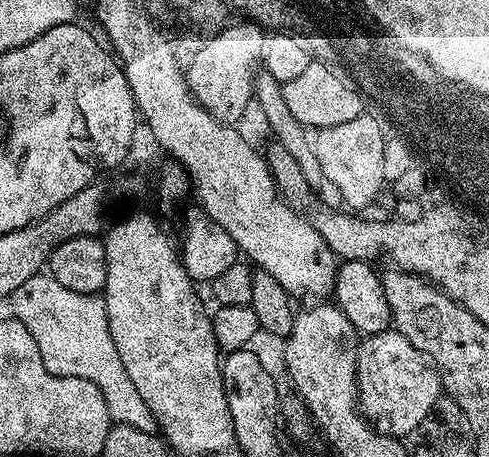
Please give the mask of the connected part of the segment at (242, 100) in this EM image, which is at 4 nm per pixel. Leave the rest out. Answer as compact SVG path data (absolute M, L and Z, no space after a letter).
M253 22L227 23L213 34L194 52L190 65L185 65L186 85L204 110L208 110L221 122L237 125L238 119L252 108L255 99L255 75L262 63L262 47L266 41L263 29Z

